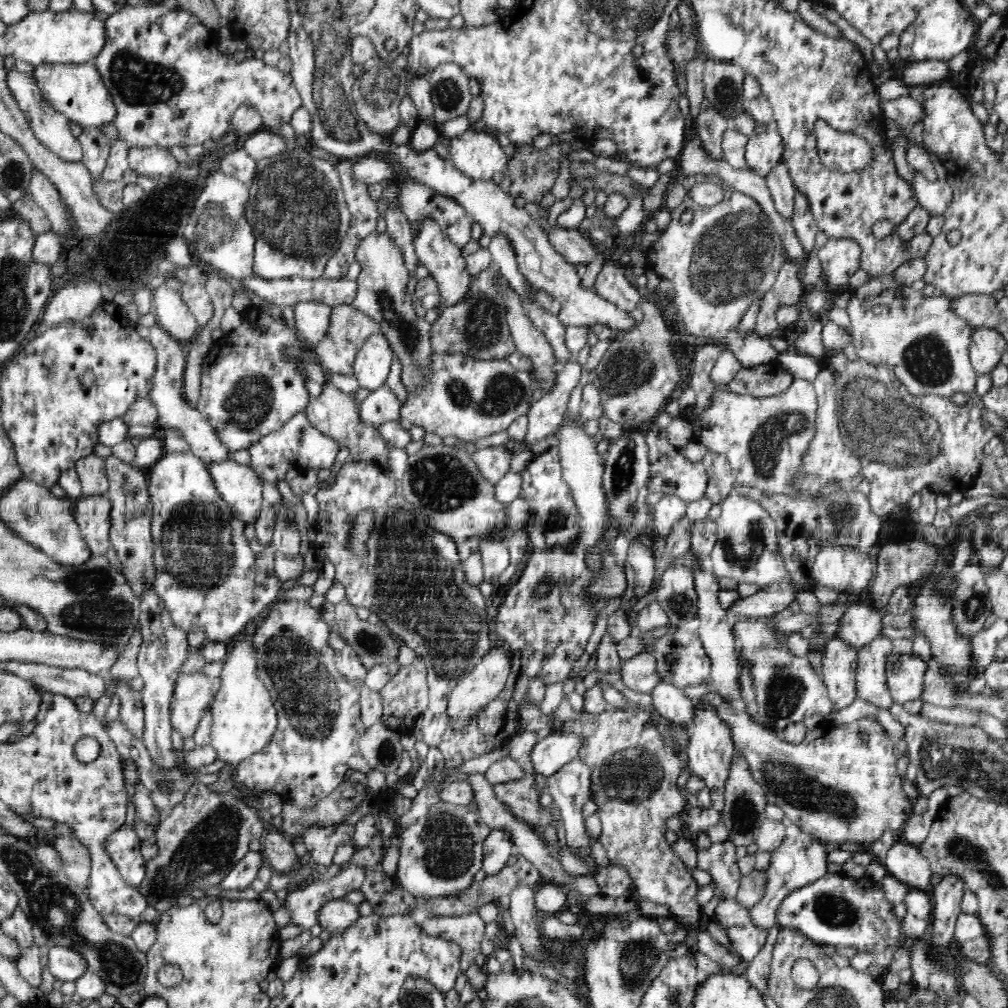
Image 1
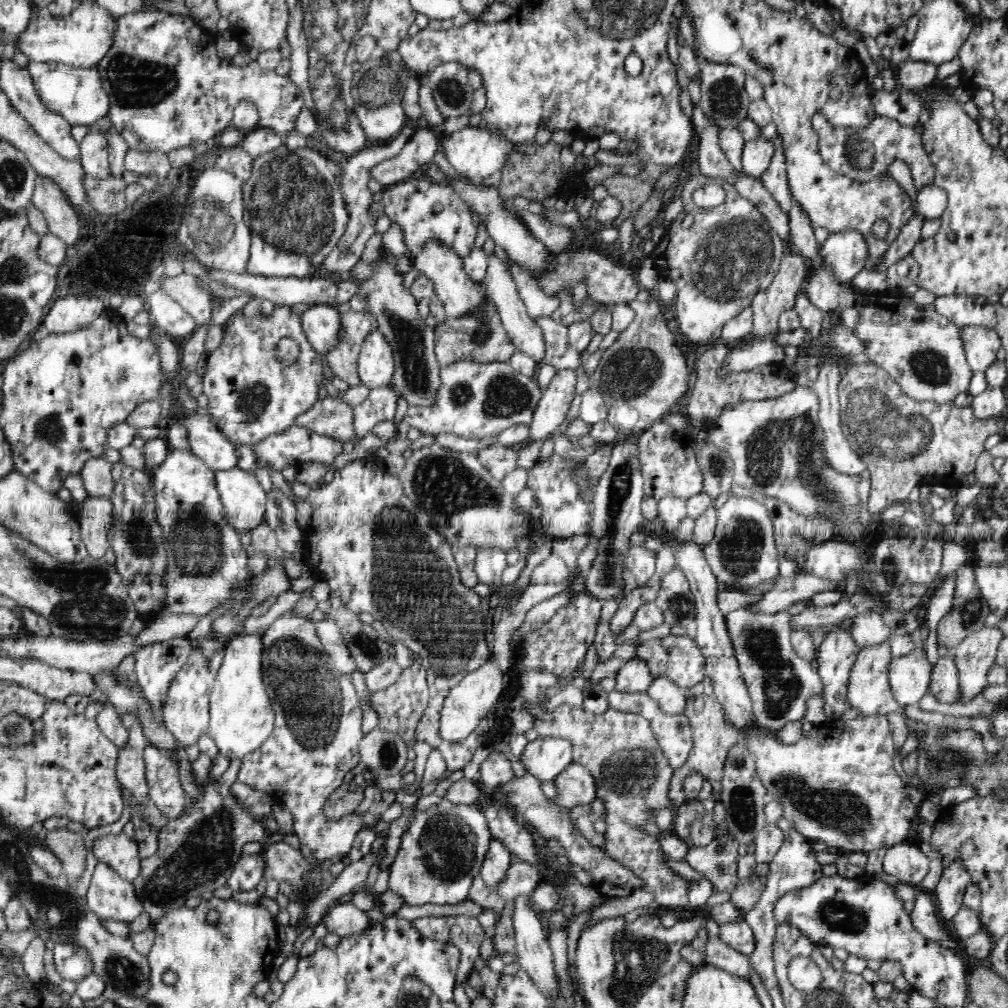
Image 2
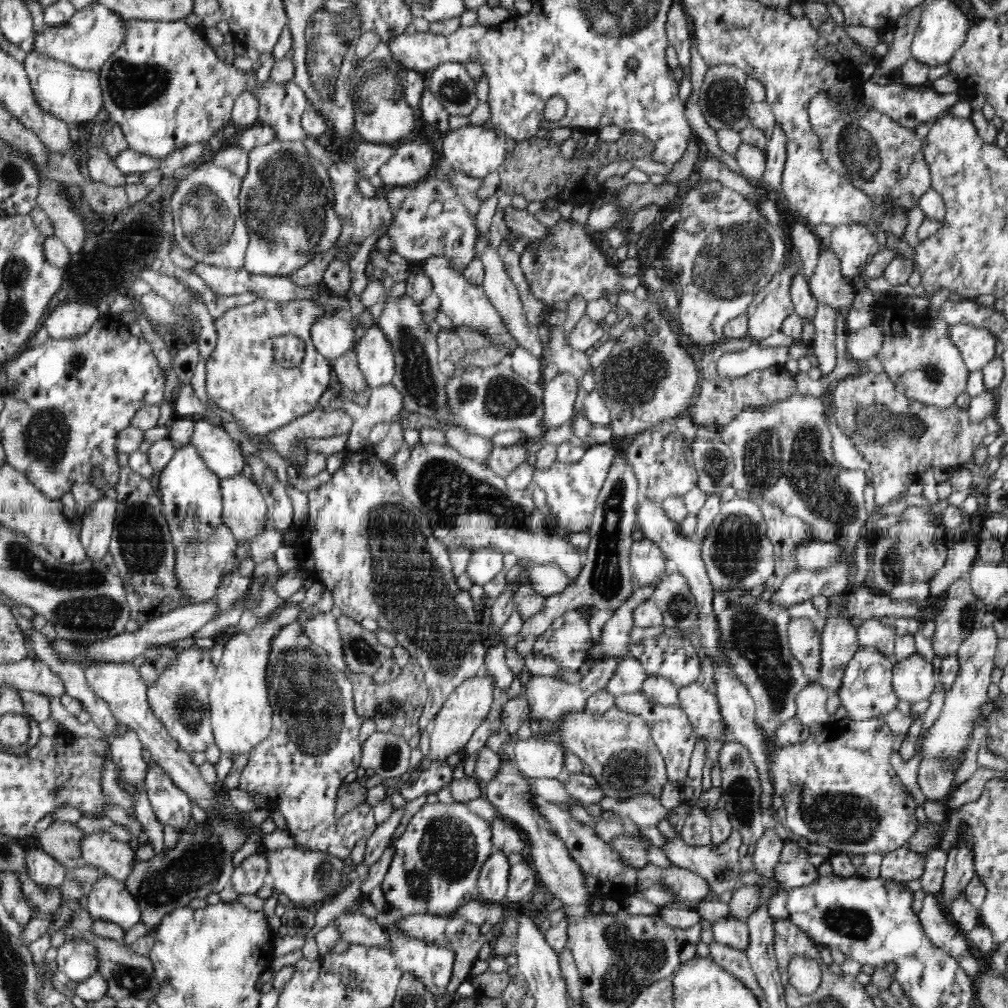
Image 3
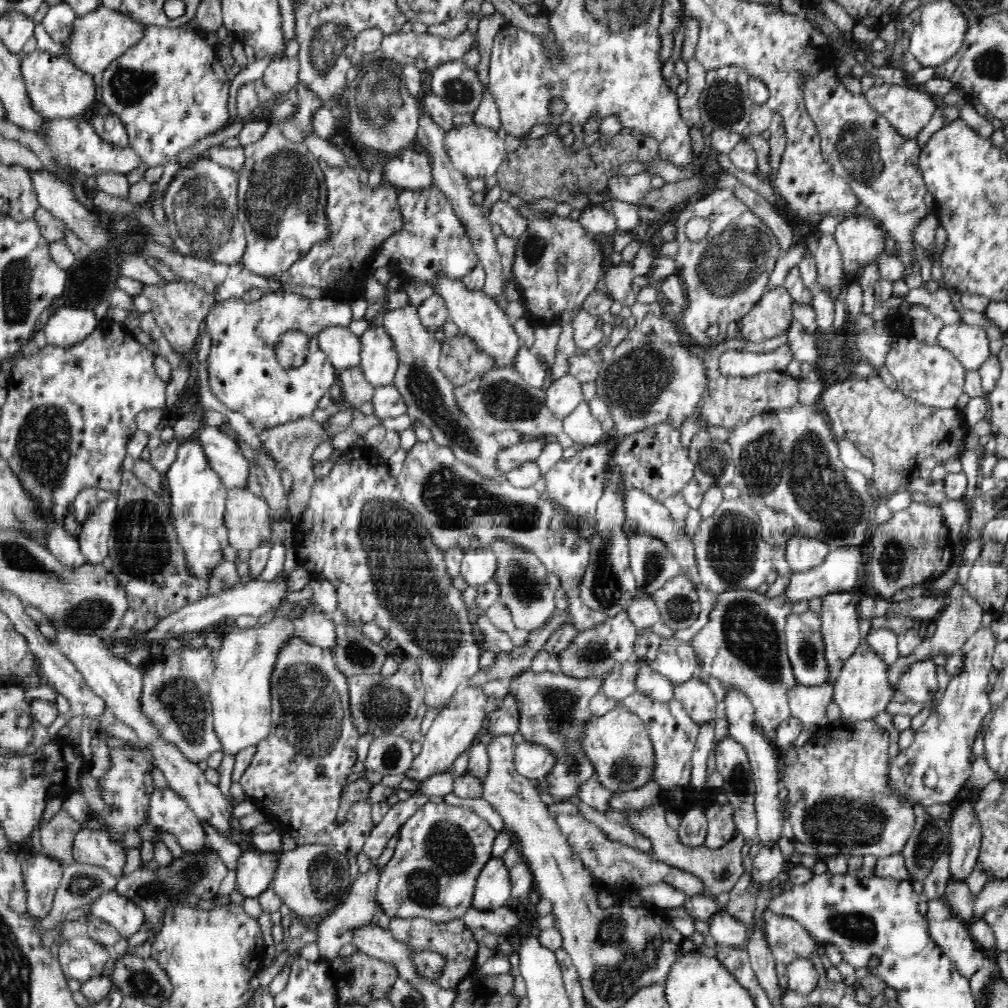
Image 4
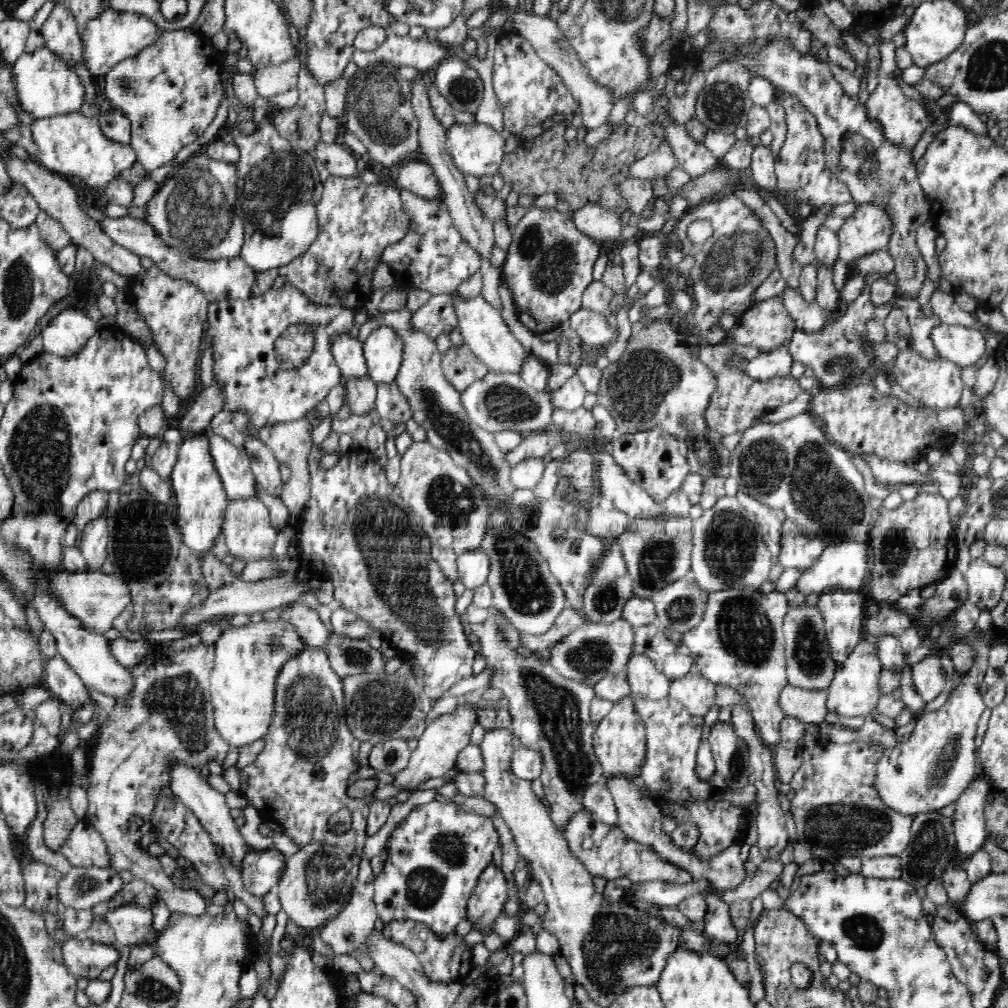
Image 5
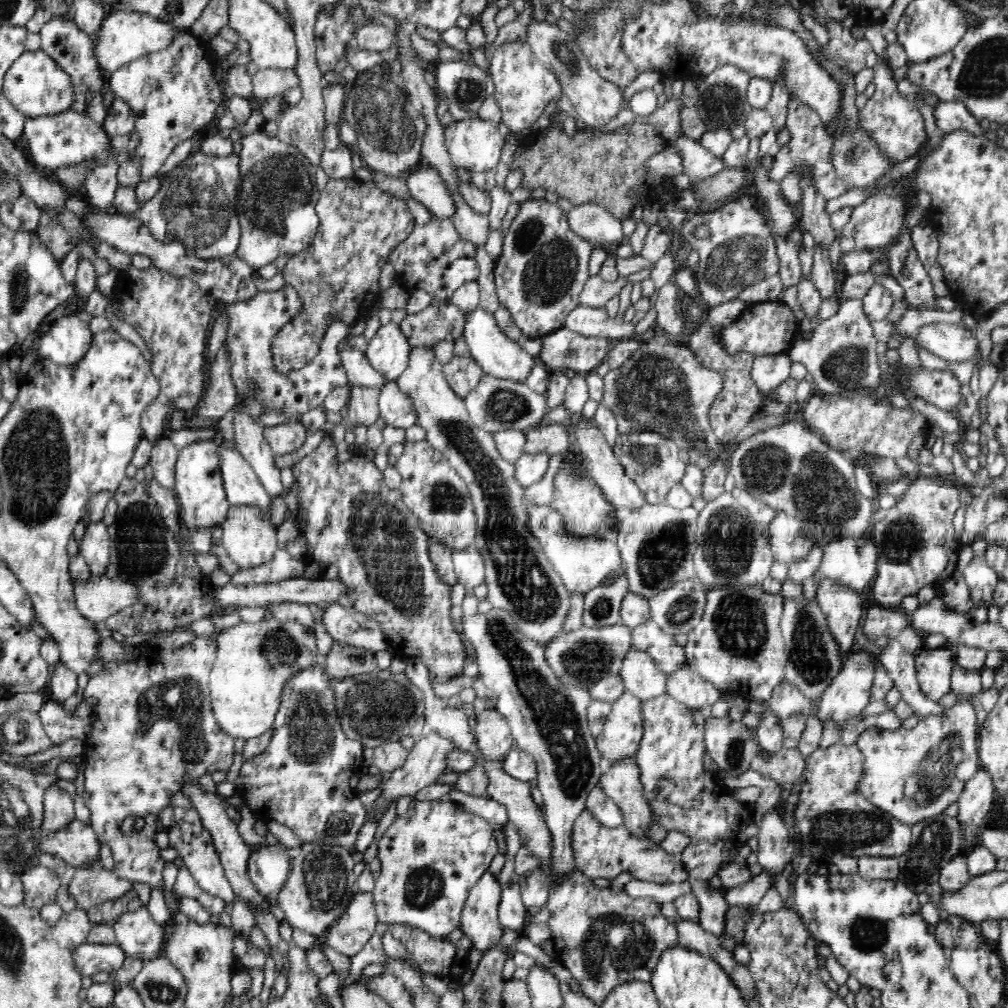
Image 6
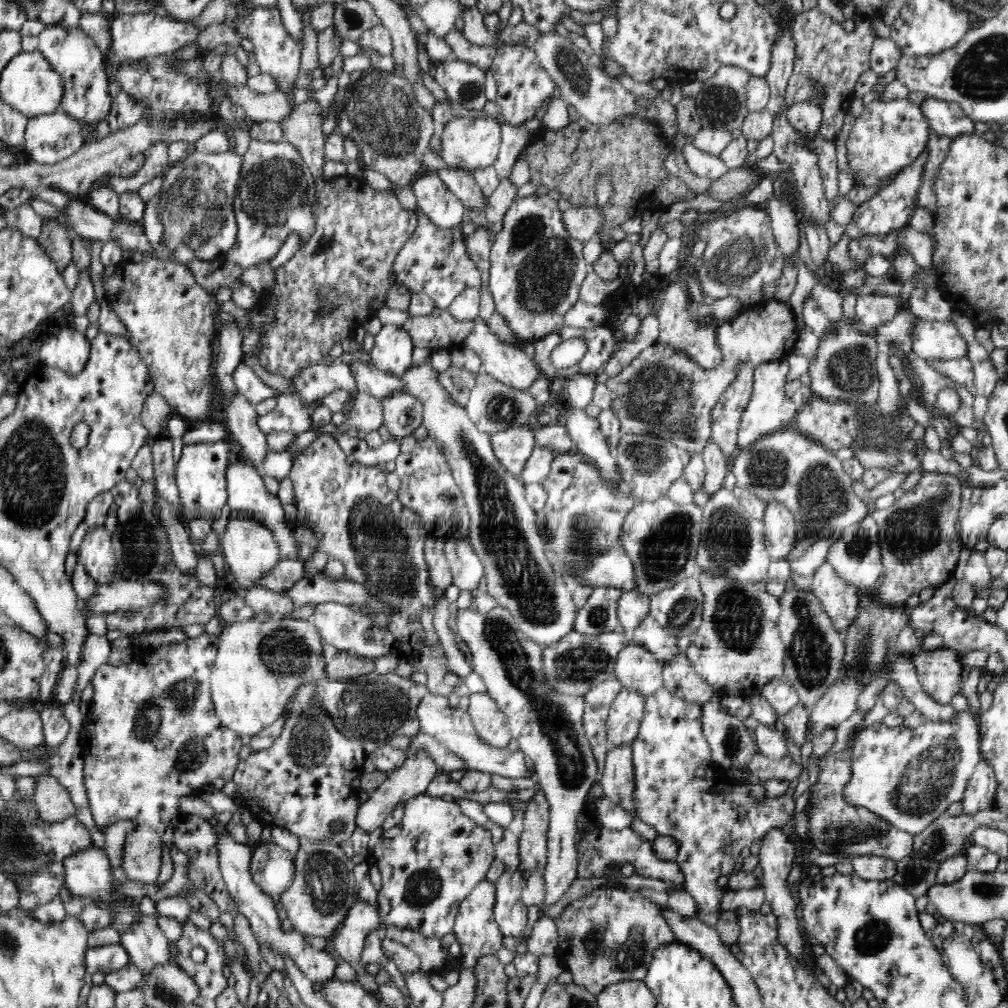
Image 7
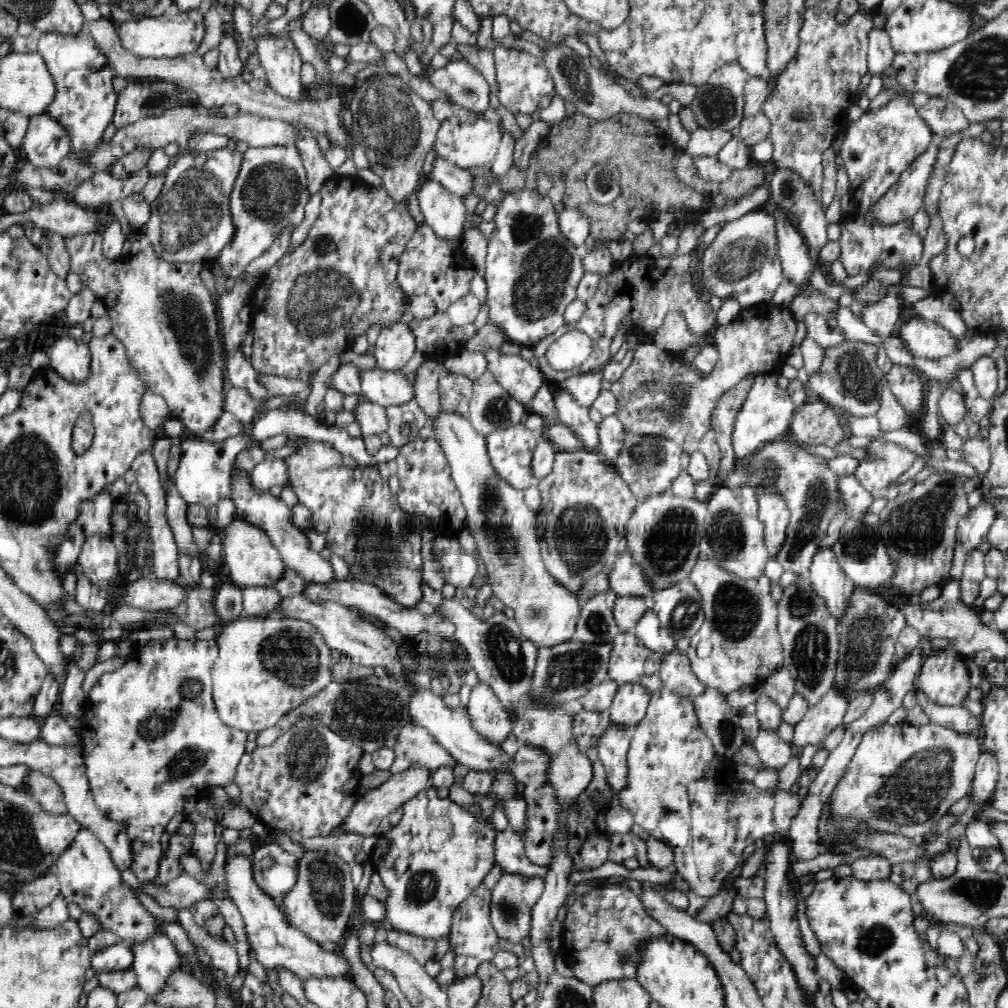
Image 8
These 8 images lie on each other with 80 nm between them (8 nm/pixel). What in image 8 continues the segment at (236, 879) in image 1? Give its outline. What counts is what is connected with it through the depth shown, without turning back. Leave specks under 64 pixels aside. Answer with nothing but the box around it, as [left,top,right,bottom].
[253,842,299,898]

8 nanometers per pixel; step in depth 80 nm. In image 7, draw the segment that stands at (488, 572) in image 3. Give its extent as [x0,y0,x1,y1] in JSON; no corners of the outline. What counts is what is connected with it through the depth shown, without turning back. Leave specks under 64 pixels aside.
[444,541,483,590]

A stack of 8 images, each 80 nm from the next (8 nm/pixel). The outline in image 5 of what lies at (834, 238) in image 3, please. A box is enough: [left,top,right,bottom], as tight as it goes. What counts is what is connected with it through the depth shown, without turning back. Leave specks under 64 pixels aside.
[837,205,891,266]

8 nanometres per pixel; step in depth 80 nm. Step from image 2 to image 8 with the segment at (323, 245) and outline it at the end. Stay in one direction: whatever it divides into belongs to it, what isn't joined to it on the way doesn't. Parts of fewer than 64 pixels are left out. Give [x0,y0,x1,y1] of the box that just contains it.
[215,145,310,279]

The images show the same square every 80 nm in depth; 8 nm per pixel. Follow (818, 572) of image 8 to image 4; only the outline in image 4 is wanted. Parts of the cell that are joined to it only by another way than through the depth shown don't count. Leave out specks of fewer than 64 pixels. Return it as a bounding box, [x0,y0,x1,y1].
[821,592,862,685]

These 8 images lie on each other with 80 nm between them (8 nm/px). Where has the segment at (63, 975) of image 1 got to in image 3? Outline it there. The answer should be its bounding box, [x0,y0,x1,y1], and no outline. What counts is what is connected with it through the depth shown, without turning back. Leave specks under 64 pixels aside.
[57,938,99,983]

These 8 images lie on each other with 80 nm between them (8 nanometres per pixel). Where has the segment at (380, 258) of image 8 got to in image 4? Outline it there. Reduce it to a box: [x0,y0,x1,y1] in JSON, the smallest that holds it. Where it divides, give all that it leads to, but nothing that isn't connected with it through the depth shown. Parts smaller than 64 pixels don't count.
[275,166,403,369]

